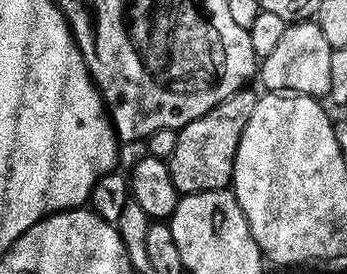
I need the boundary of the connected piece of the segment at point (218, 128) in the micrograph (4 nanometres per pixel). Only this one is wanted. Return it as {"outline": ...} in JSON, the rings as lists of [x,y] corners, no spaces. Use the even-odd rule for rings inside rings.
{"outline":[[[250,90],[232,93],[232,97],[220,101],[220,105],[204,113],[204,117],[196,117],[196,121],[188,121],[188,125],[177,128],[176,149],[172,149],[172,157],[168,162],[172,185],[176,185],[179,196],[224,191],[231,186],[236,149],[240,145],[244,125],[248,125],[248,117],[252,117],[260,98],[259,92]]]}

